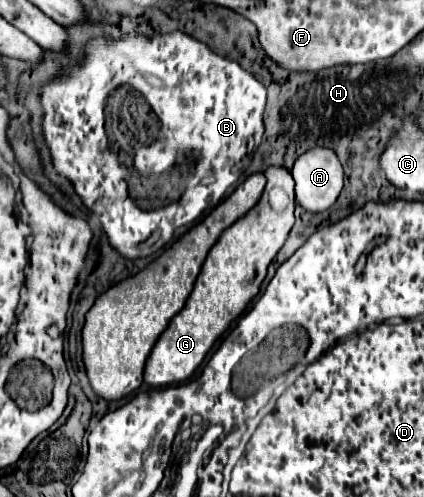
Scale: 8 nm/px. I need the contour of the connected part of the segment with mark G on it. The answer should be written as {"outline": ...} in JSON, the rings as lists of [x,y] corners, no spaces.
{"outline":[[[276,166],[268,168],[264,172],[264,176],[266,176],[268,184],[266,184],[262,198],[244,218],[236,220],[234,226],[230,226],[222,232],[222,236],[218,238],[218,242],[212,246],[212,250],[206,256],[206,262],[204,262],[202,272],[194,284],[194,290],[186,300],[186,306],[170,320],[168,328],[160,334],[158,342],[154,344],[152,354],[146,362],[146,370],[144,370],[144,382],[150,384],[152,388],[164,388],[170,384],[178,384],[192,376],[192,372],[206,358],[212,344],[224,334],[224,330],[230,326],[230,322],[242,314],[246,304],[258,294],[258,288],[260,288],[262,280],[266,278],[266,270],[268,270],[272,258],[284,246],[288,232],[294,226],[294,180],[286,168],[276,168]]]}

